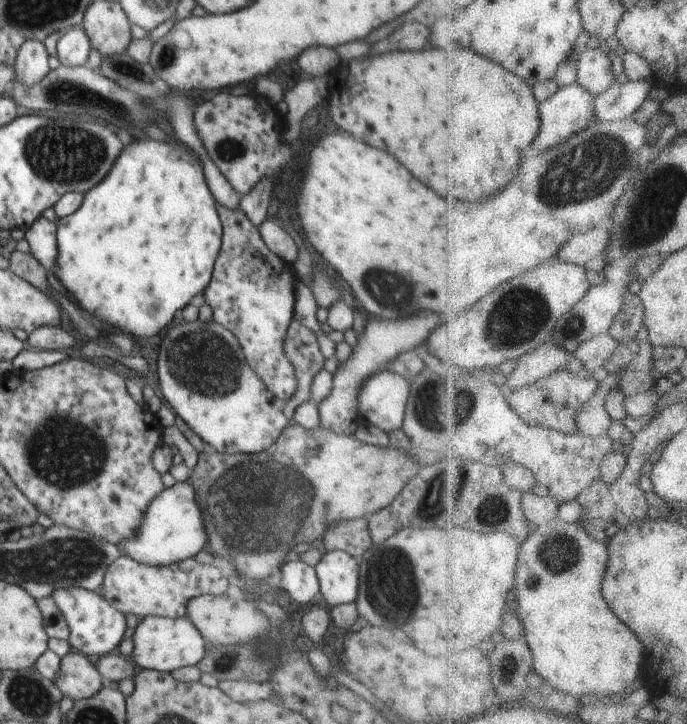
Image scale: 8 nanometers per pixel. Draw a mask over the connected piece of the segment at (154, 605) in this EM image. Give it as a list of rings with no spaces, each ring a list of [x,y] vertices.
[[[121,554],[118,560],[108,566],[100,596],[104,596],[124,616],[134,614],[139,620],[146,616],[180,618],[186,615],[186,606],[192,598],[224,595],[228,585],[228,578],[215,565],[200,563],[194,558],[168,566],[146,566]]]

